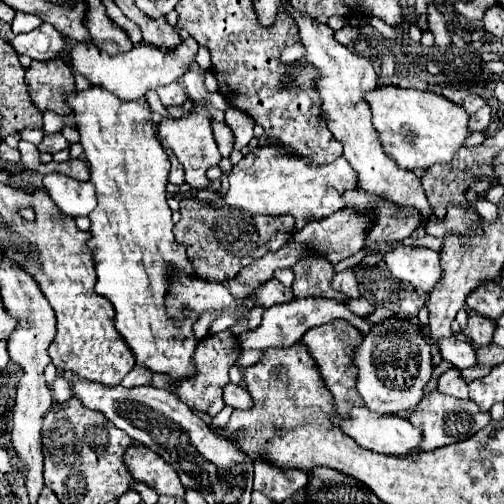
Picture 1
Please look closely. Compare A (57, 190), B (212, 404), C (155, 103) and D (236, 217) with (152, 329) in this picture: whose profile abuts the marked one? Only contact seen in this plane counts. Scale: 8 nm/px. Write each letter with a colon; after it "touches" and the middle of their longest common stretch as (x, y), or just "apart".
A: touches (95, 196)
B: touches (184, 378)
C: touches (148, 104)
D: touches (185, 249)

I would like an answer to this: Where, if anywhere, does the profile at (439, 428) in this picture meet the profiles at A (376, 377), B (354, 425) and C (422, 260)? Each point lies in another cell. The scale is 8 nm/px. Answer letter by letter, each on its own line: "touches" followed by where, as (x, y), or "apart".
A: touches (418, 404)
B: touches (419, 430)
C: apart

